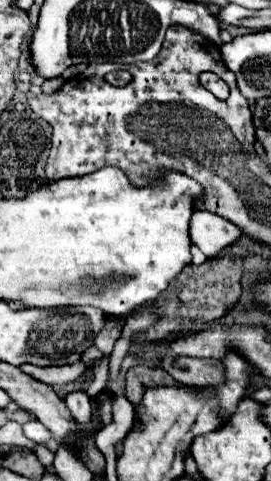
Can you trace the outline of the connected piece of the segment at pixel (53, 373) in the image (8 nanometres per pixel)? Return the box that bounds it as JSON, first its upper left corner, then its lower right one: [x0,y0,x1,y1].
[22,361,94,387]

